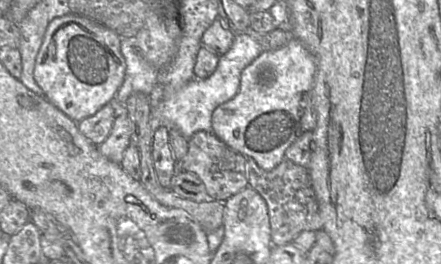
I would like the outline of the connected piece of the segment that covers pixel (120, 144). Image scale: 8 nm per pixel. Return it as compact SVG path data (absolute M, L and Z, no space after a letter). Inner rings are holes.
M119 110L107 139L98 146L100 153L114 163L121 164L124 151L131 143L132 124L125 110Z

